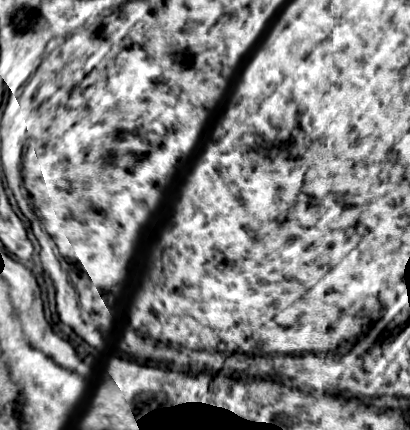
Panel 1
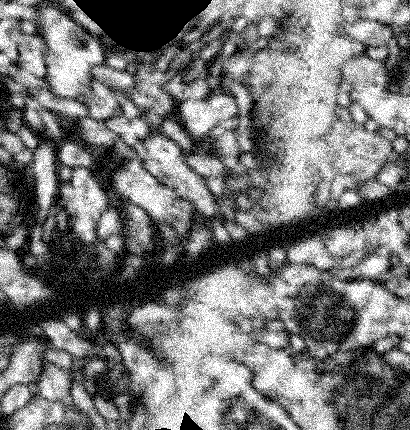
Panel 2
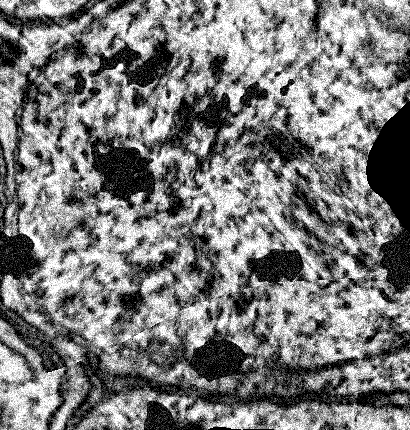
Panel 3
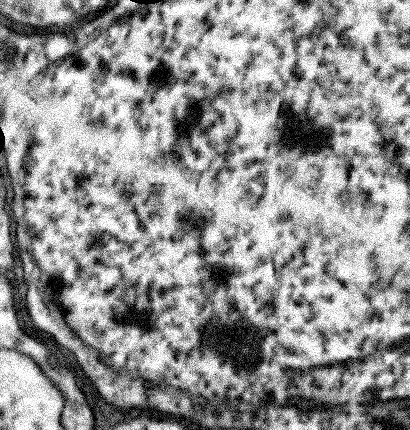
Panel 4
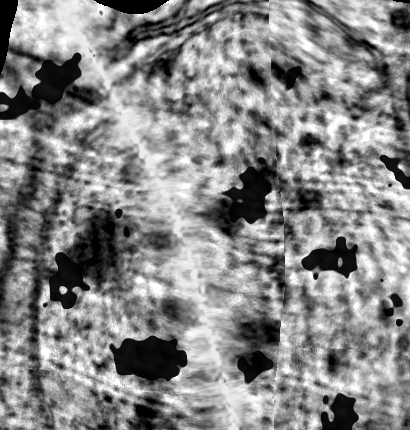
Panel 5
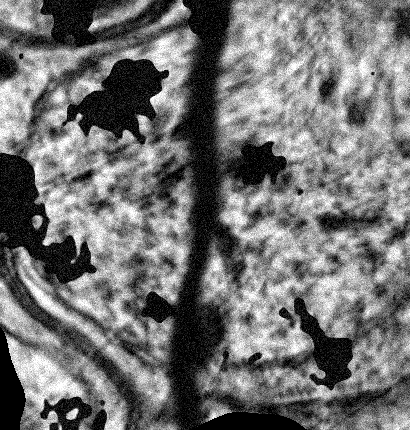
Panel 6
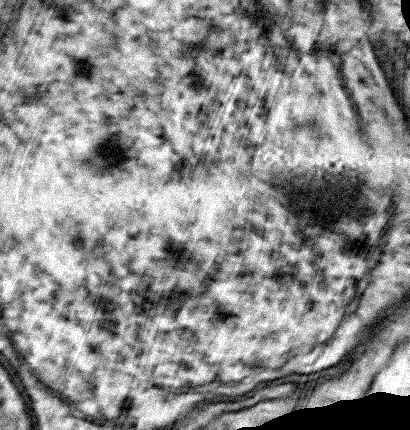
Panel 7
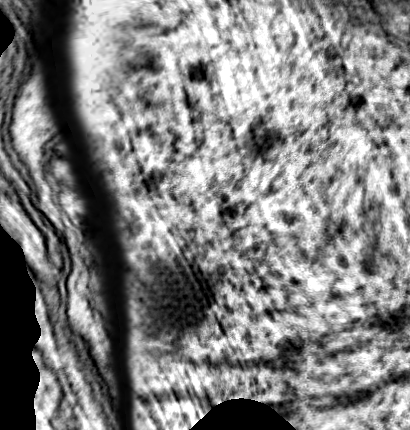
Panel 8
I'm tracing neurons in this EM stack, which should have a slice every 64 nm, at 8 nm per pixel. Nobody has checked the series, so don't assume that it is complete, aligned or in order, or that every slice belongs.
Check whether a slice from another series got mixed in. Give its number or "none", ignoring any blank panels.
2

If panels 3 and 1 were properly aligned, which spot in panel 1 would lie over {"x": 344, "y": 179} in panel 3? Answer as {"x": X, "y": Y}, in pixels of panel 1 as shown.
{"x": 353, "y": 168}

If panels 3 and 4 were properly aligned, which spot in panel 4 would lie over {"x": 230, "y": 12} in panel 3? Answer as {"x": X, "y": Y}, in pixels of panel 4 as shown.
{"x": 233, "y": 26}

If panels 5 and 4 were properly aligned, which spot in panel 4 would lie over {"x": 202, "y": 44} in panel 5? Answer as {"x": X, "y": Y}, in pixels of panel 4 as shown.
{"x": 44, "y": 244}

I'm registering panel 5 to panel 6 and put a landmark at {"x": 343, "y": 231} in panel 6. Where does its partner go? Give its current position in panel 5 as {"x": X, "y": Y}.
{"x": 135, "y": 414}

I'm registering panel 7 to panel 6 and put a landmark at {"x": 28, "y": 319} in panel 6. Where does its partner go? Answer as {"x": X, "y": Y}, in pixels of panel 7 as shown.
{"x": 349, "y": 376}

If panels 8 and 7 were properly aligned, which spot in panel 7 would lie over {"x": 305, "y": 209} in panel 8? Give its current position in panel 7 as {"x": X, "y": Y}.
{"x": 181, "y": 104}

